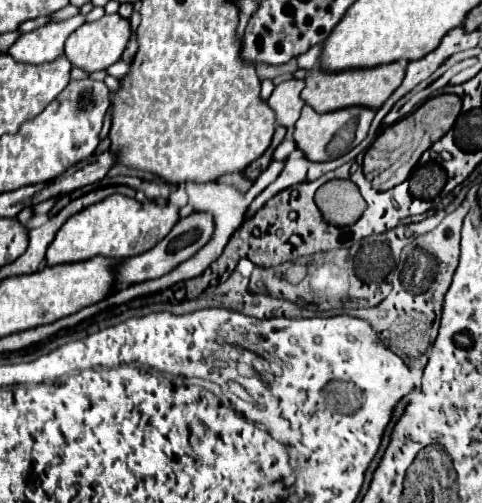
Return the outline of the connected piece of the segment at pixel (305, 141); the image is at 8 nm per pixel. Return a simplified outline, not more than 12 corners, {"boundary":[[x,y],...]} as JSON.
{"boundary":[[304,106],[296,148],[326,162],[326,146],[352,118],[350,108],[318,114]]}

